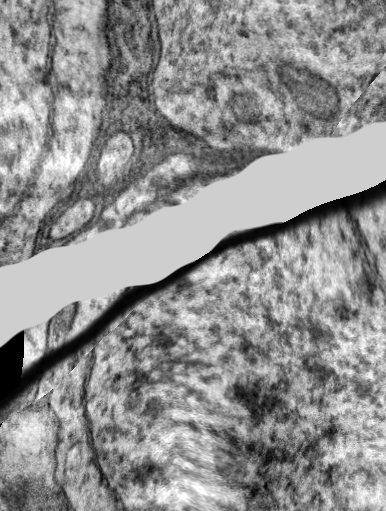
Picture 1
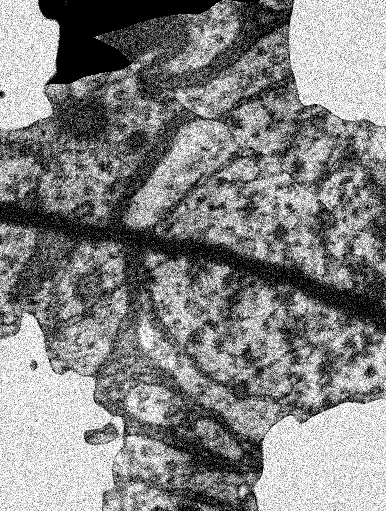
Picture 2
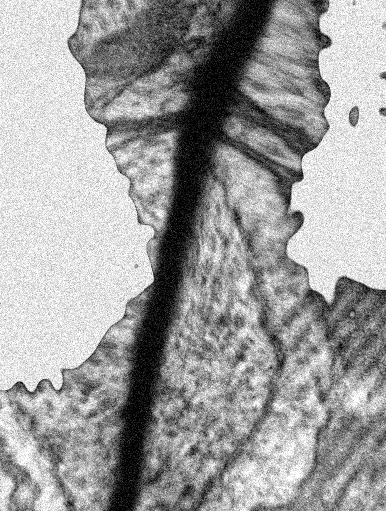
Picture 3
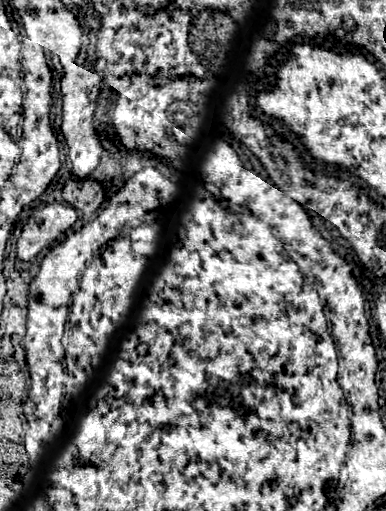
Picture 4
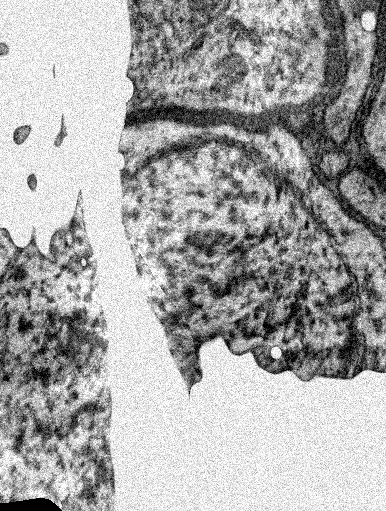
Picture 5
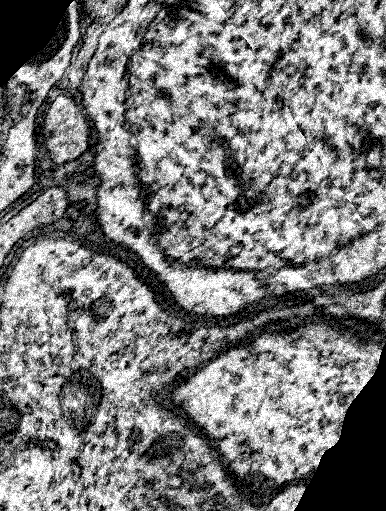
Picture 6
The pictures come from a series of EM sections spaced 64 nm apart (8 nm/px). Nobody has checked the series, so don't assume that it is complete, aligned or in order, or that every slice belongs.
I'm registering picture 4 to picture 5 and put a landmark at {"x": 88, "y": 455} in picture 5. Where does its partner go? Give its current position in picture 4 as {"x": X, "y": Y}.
{"x": 200, "y": 509}

